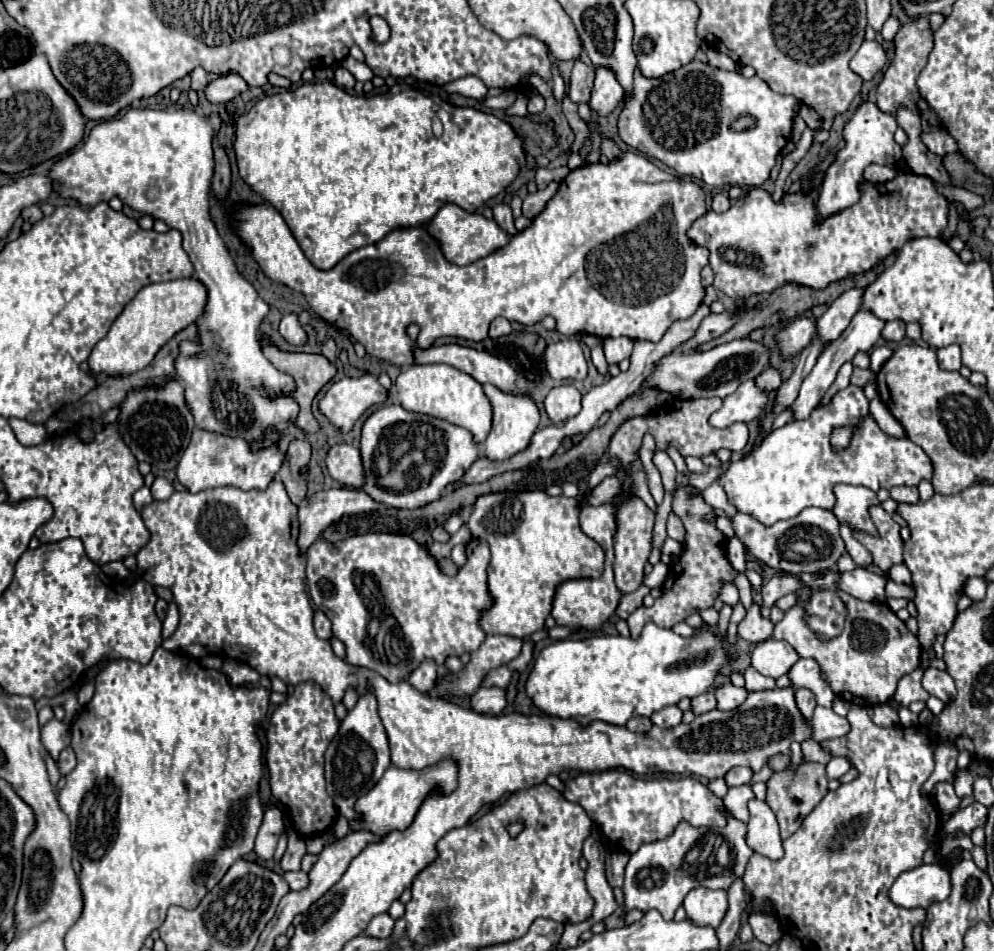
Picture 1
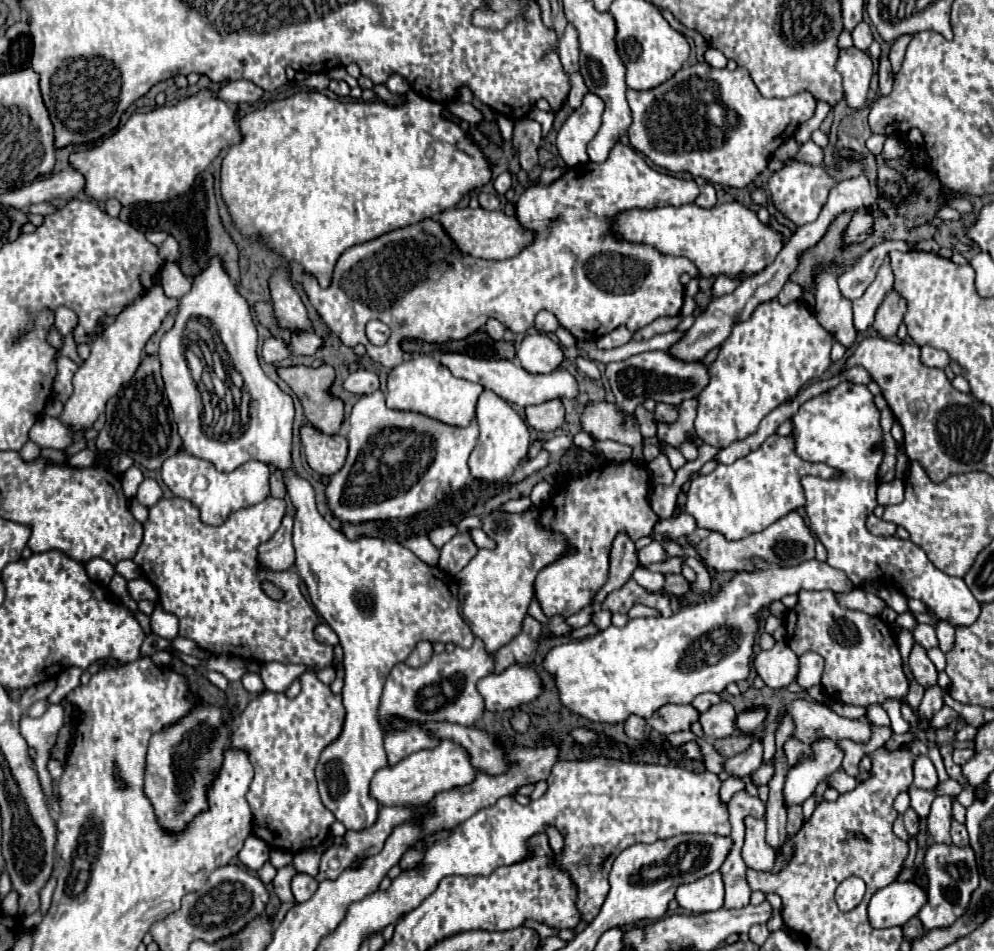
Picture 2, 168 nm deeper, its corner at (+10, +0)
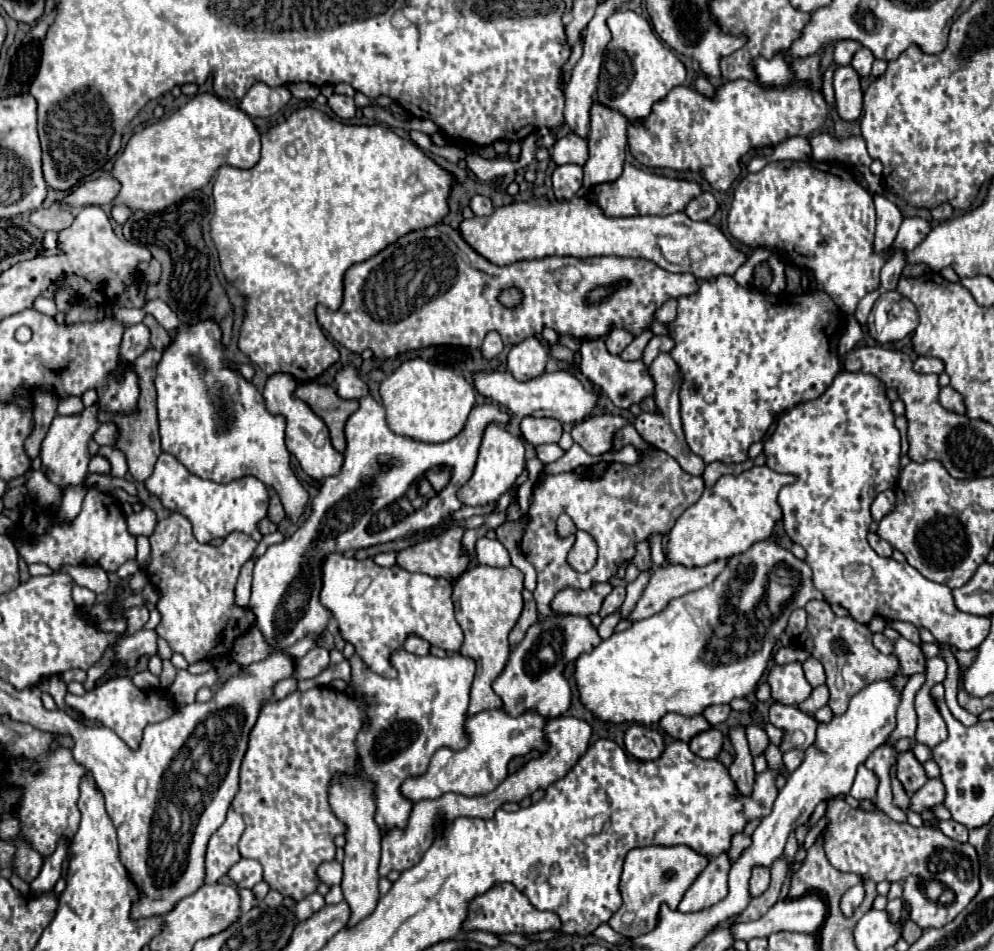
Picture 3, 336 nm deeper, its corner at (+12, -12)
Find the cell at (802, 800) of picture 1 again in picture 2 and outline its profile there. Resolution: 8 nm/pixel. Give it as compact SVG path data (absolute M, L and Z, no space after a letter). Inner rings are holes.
M790 805L788 809L788 825L786 825L786 831L788 835L794 835L804 823L804 815L802 815L802 805Z

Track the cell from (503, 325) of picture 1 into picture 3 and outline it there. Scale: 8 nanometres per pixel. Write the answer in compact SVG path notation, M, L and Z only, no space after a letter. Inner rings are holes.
M490 331L490 333L484 337L484 343L482 343L482 347L480 347L484 359L494 359L502 349L504 349L504 345L502 345L502 339L500 339L500 335L498 335L496 331Z

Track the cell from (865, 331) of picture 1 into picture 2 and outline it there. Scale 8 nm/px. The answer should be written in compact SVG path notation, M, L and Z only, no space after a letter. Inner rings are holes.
M886 259L884 265L880 267L876 279L872 281L872 285L866 289L866 293L852 303L854 327L856 327L858 333L864 333L872 325L878 307L882 305L886 293L892 289L892 281L894 281L894 277L892 277L892 271L890 271L890 263Z

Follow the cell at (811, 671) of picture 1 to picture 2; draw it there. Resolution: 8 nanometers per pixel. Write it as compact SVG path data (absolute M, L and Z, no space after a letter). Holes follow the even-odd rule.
M804 653L800 657L800 669L798 669L798 685L802 689L810 689L814 685L820 685L820 675L822 675L822 669L824 669L824 659L818 655L818 653Z

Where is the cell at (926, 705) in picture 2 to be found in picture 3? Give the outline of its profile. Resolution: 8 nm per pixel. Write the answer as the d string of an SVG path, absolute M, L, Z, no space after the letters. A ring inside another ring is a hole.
M912 751L900 753L898 765L896 765L896 777L904 785L904 789L906 789L908 795L912 795L916 789L920 789L928 781L922 765L914 759Z

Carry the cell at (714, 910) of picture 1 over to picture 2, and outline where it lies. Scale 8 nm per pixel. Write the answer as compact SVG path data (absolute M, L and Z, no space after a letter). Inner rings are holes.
M720 871L706 875L694 883L680 885L676 891L676 901L690 913L718 911L724 903L724 883Z

